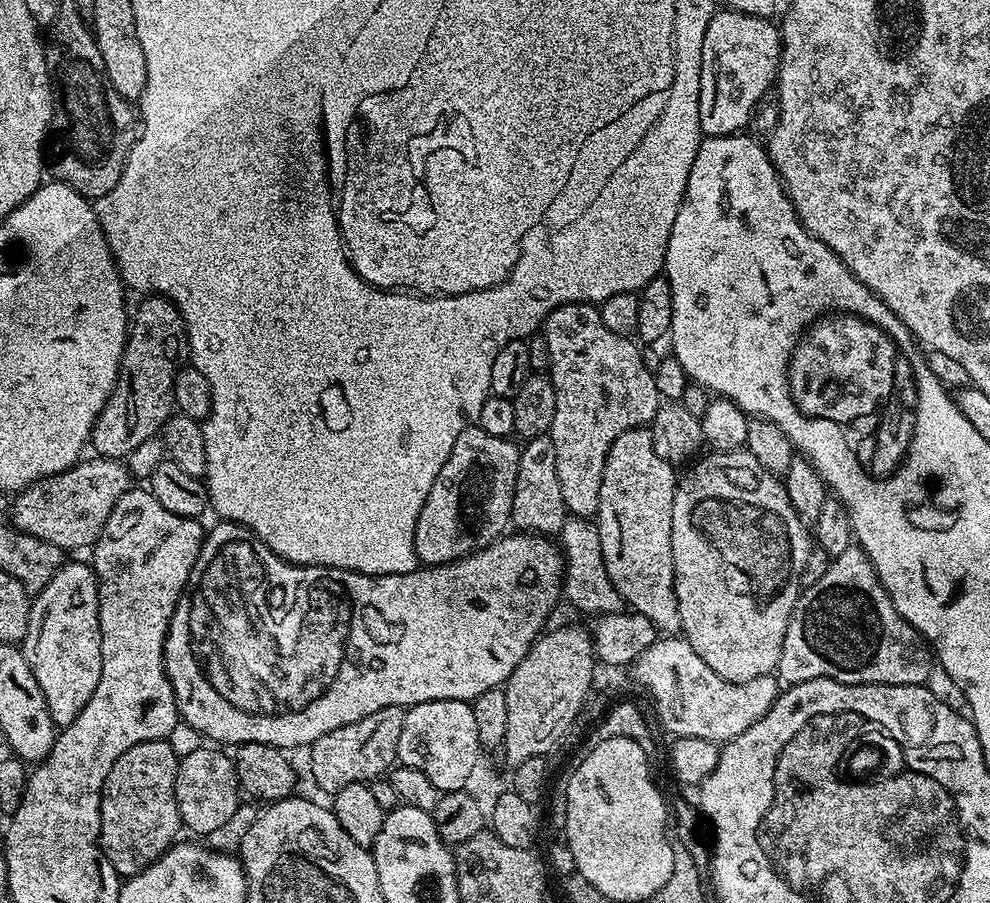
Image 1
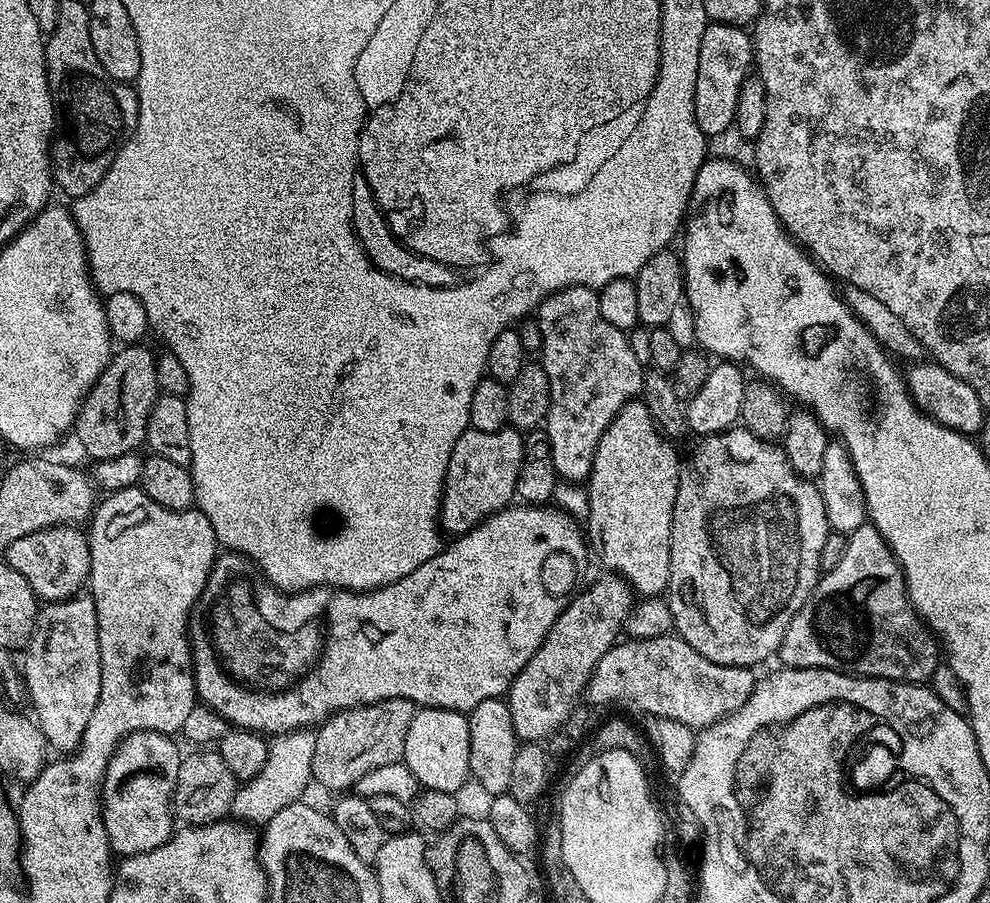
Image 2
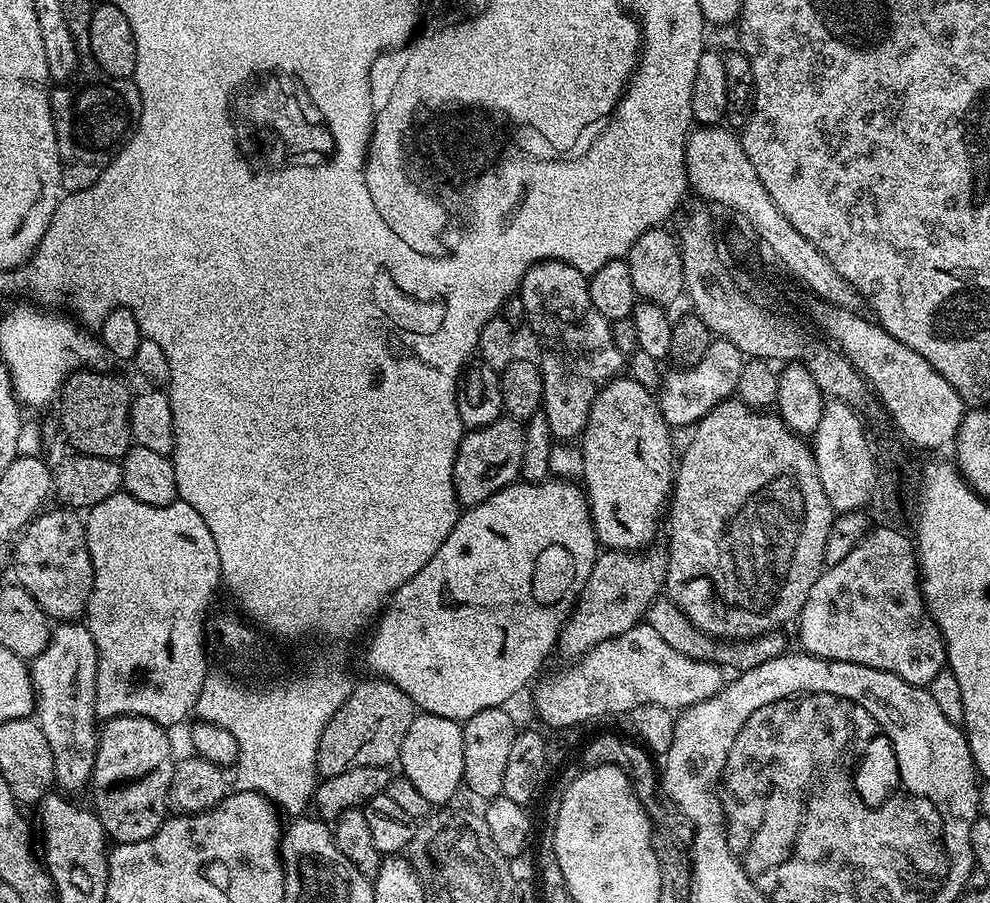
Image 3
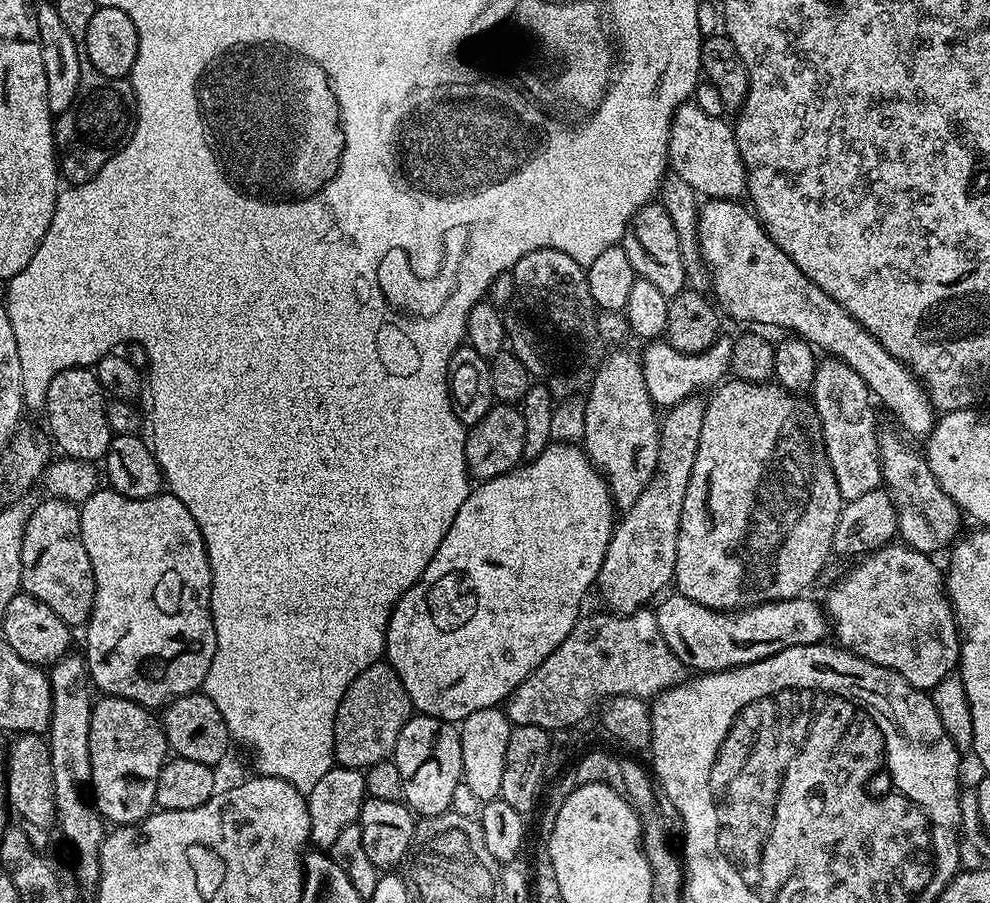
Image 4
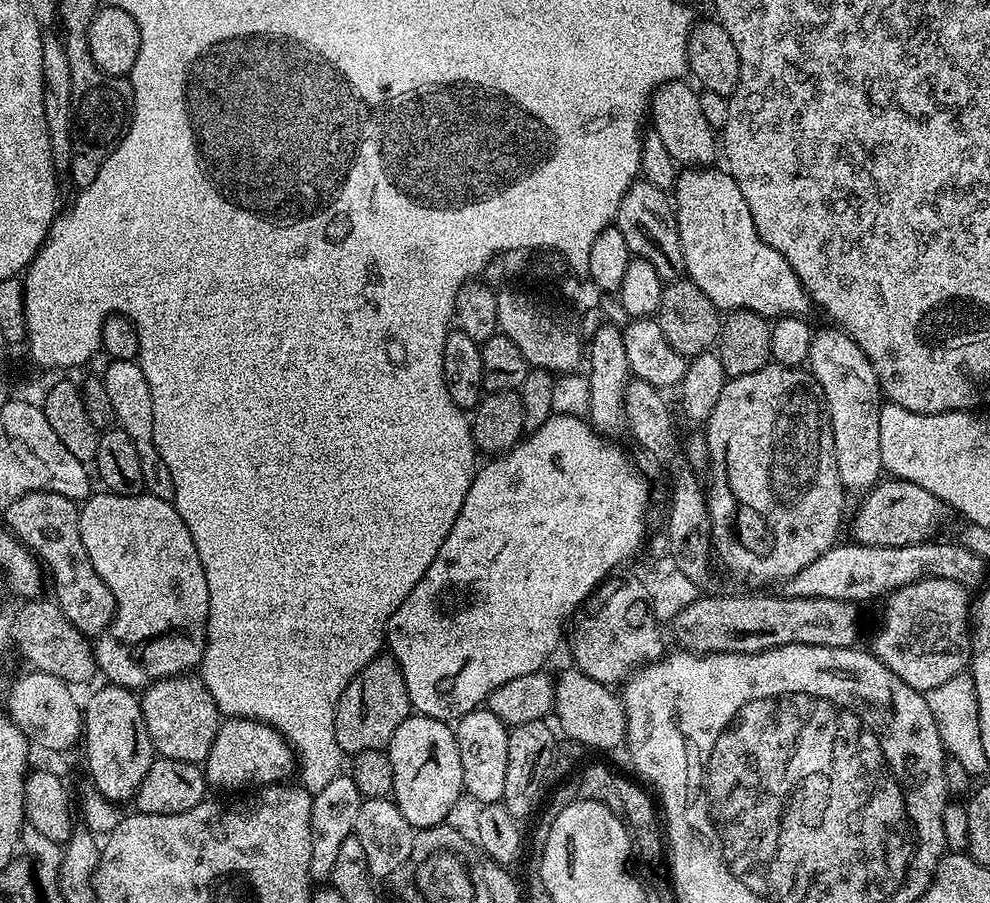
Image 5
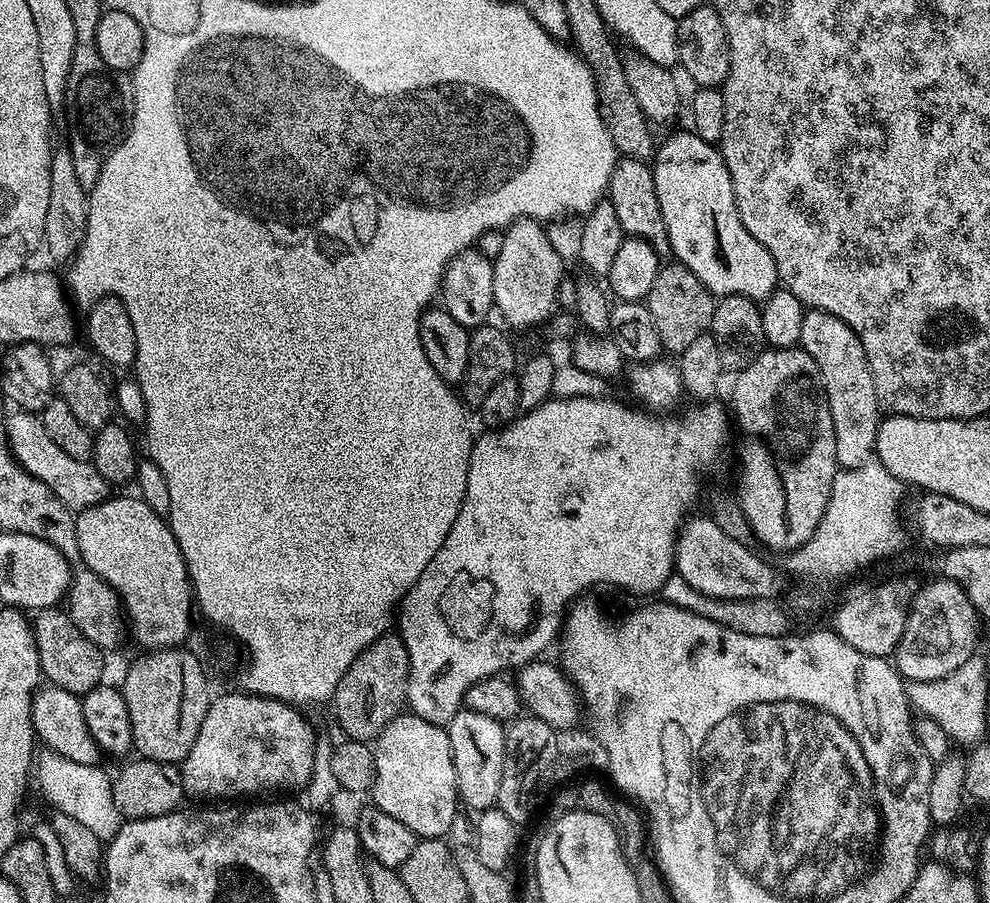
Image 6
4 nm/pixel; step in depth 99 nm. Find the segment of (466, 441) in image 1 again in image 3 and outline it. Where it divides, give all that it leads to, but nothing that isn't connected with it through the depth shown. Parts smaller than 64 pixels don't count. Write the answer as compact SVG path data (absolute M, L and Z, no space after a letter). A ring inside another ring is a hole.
M501 418L481 428L465 431L454 458L454 490L456 503L465 509L486 502L498 490L517 483L524 453L524 424L511 418Z

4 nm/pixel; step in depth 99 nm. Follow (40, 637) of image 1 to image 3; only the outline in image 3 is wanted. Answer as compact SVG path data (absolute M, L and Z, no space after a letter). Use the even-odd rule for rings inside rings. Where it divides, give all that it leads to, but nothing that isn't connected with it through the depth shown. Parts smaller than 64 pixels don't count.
M60 622L52 629L52 637L46 646L46 650L42 650L42 654L38 654L36 659L31 661L30 671L32 673L32 685L36 691L36 711L35 719L38 721L42 734L46 734L46 742L50 742L50 754L54 754L54 774L56 775L56 784L59 785L65 793L76 794L72 792L80 792L89 787L92 783L92 771L94 770L94 762L96 761L96 742L98 739L98 717L96 714L96 647L94 646L94 638L90 634L87 623L84 622Z

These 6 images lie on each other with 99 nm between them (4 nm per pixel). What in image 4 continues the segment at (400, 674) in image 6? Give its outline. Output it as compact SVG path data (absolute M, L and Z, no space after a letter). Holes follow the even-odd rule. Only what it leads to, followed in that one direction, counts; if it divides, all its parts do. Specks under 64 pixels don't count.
M387 662L372 664L346 690L334 722L335 763L341 768L367 770L371 764L389 759L396 751L402 726L412 719L414 709L408 691Z

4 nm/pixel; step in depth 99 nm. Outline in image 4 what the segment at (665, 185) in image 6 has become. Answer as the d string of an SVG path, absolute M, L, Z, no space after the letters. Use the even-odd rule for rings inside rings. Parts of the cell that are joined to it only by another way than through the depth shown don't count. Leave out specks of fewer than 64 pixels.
M709 199L700 210L698 222L700 256L710 273L710 288L711 291L716 291L715 299L719 307L725 313L728 311L736 320L749 320L752 324L769 324L772 328L789 328L787 330L789 333L801 336L813 348L827 354L831 359L846 362L846 366L850 366L854 374L858 374L858 378L866 382L873 397L879 403L881 400L896 415L895 423L909 437L927 437L938 416L923 384L901 360L894 358L894 354L886 350L886 346L882 346L882 342L875 340L853 316L846 314L846 310L842 310L842 306L838 306L838 302L834 302L834 298L830 298L826 290L814 286L814 282L810 282L810 278L806 278L806 274L802 274L802 270L794 266L792 259L764 231L764 225L760 223L756 213L745 205L744 209L742 204L735 199Z

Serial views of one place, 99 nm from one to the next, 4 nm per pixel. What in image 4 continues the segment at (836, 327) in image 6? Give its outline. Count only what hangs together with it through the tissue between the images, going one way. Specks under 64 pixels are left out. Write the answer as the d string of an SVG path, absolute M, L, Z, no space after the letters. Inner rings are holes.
M824 358L816 365L810 399L820 419L830 470L834 470L840 497L847 502L881 487L878 423L872 409L874 397L866 382L846 362Z

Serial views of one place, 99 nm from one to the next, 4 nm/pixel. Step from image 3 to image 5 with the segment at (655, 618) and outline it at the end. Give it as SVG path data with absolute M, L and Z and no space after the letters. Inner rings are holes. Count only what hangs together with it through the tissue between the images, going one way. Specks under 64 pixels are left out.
M700 596L690 606L671 617L672 632L689 652L765 652L787 644L809 644L831 648L851 648L860 636L860 612L855 603L838 598L794 598L777 596Z

